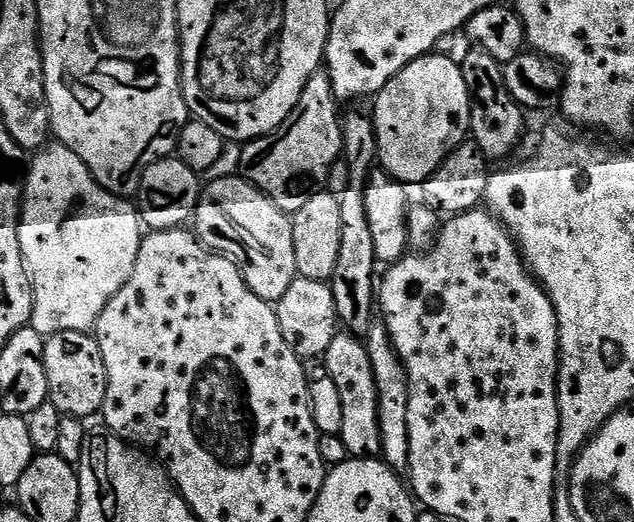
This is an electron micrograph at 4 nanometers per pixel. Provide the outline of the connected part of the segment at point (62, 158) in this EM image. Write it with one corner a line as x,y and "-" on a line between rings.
51,144
32,158
35,159
31,167
25,170
19,211
21,256
33,292
33,312
29,324
44,336
57,332
86,334
94,331
101,312
105,312
105,304
109,304
109,300
125,288
125,280
133,276
133,264
137,264
137,252
143,243
145,230
136,207
128,199
118,198
97,185
81,156
68,146

